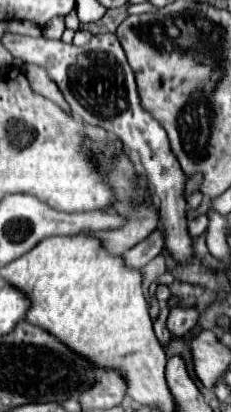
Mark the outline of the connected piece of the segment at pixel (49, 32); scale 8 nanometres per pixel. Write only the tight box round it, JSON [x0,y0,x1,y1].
[43,17,65,39]

